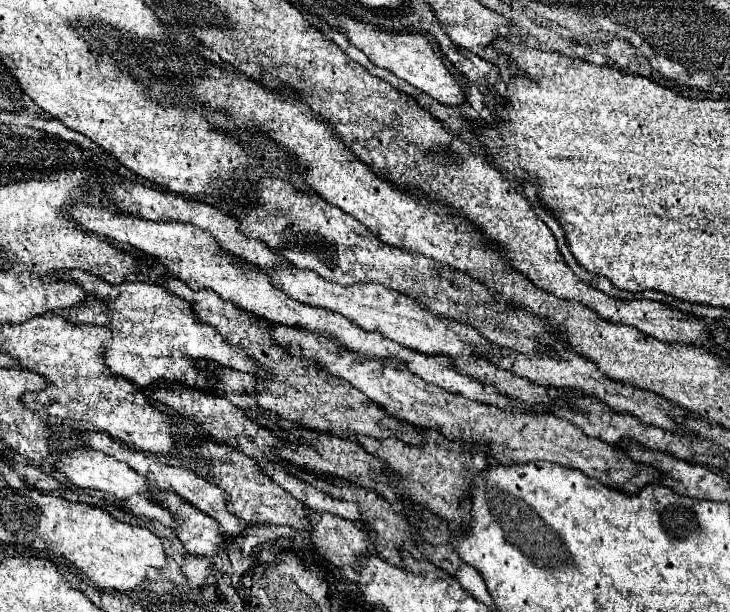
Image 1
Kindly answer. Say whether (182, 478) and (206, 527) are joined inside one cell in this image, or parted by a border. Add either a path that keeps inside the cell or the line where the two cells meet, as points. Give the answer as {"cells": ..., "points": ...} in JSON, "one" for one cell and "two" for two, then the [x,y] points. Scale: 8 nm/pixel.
{"cells":"two","points":[[157,490],[174,491],[176,495],[183,497],[194,507],[200,509],[202,513],[213,517],[226,535]]}

